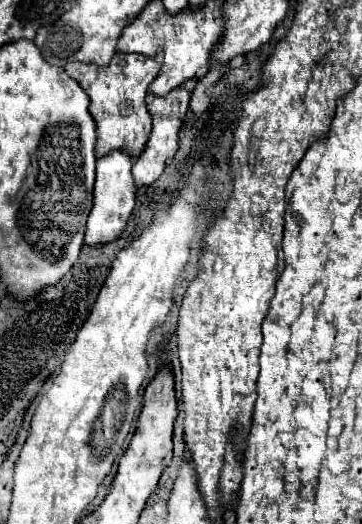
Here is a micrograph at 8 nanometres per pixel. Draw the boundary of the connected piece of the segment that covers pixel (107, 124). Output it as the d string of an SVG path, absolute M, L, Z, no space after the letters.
M123 54L123 58L113 58L105 68L81 62L71 62L65 66L65 72L89 96L89 112L97 128L97 142L95 142L97 158L113 150L121 150L135 158L141 156L151 132L151 120L145 106L145 96L149 84L155 80L159 72L159 66L161 66L161 56L145 58L141 54Z

